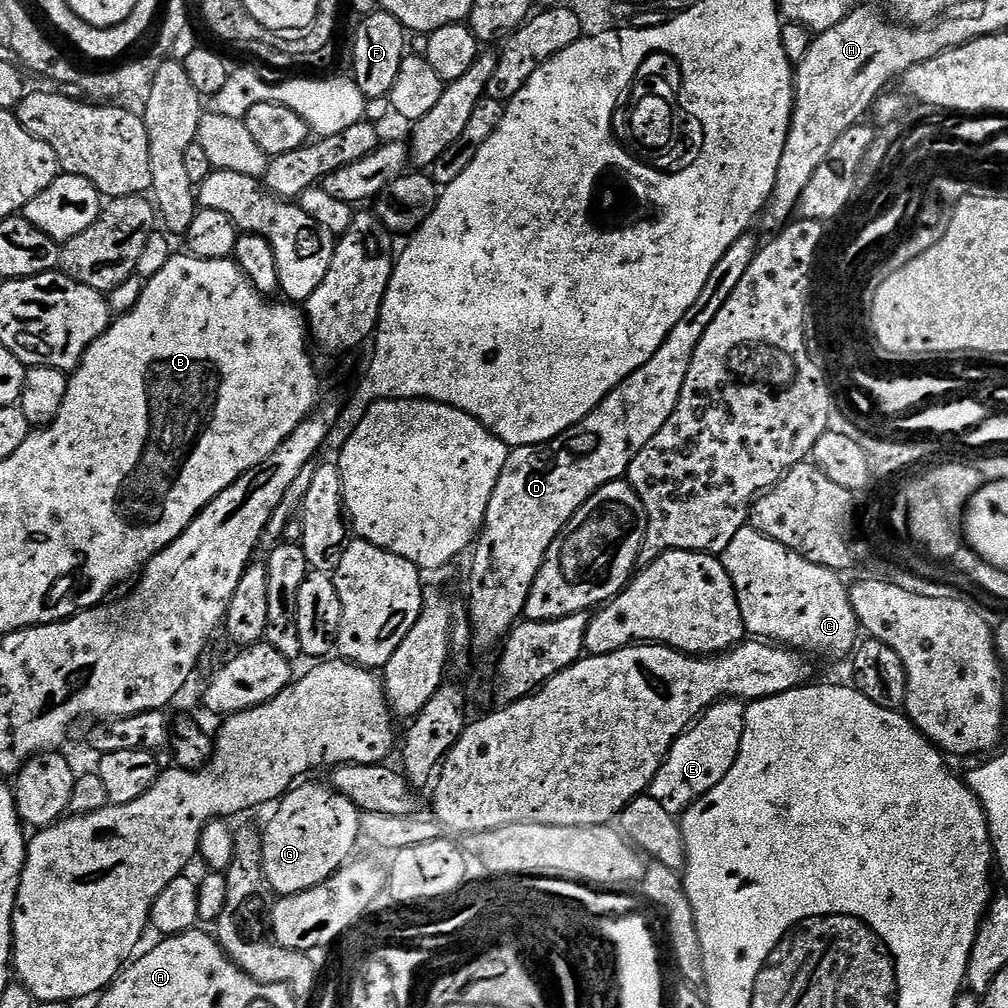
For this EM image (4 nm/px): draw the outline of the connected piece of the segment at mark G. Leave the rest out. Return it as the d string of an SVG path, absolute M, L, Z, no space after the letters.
M327 783L303 784L285 792L275 805L276 813L269 818L268 829L264 832L264 840L262 839L264 877L268 879L269 889L277 897L293 896L318 886L323 880L329 880L338 869L344 867L349 859L348 851L356 844L356 835L360 836L362 832L362 813L354 802L347 800Z

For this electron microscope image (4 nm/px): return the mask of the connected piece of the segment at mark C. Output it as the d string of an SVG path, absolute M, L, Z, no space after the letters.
M746 526L738 530L738 534L734 534L730 546L726 546L722 554L722 559L732 579L738 606L742 610L744 631L749 637L763 638L765 641L794 648L813 657L847 657L857 647L858 621L852 605L852 593L849 585L844 585L845 577L841 573L835 572L833 568L818 566L814 562L806 562L806 558L782 546L782 542L774 542L774 538L763 536L751 526Z

